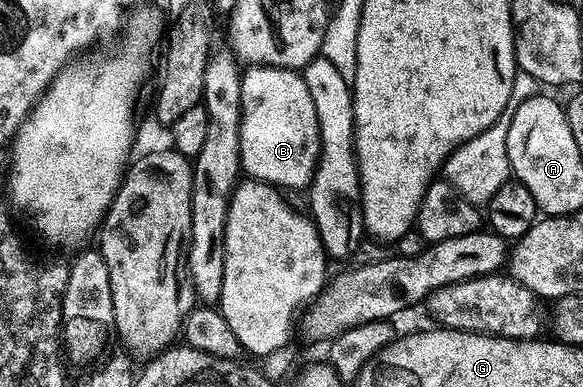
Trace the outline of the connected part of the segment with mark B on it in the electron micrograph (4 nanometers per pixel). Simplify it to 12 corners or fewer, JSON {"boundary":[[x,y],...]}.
{"boundary":[[302,74],[240,78],[239,159],[252,180],[308,186],[320,127]]}

